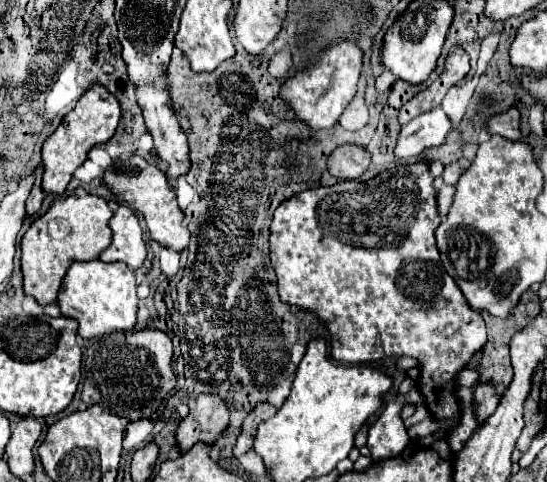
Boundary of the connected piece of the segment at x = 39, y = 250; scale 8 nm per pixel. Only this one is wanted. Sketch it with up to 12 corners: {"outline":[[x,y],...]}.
{"outline":[[77,191],[21,239],[25,295],[55,303],[69,265],[111,245],[113,211]]}

